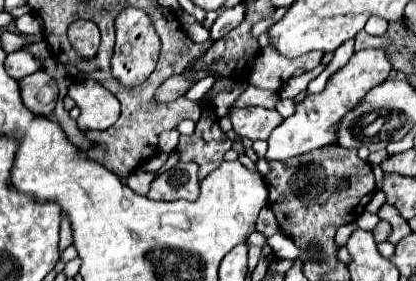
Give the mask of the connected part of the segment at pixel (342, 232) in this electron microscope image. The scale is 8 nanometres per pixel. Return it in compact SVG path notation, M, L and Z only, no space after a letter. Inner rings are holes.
M349 223L349 225L343 225L337 229L337 235L335 235L335 243L339 247L343 247L347 241L349 241L349 235L357 229L357 223Z

